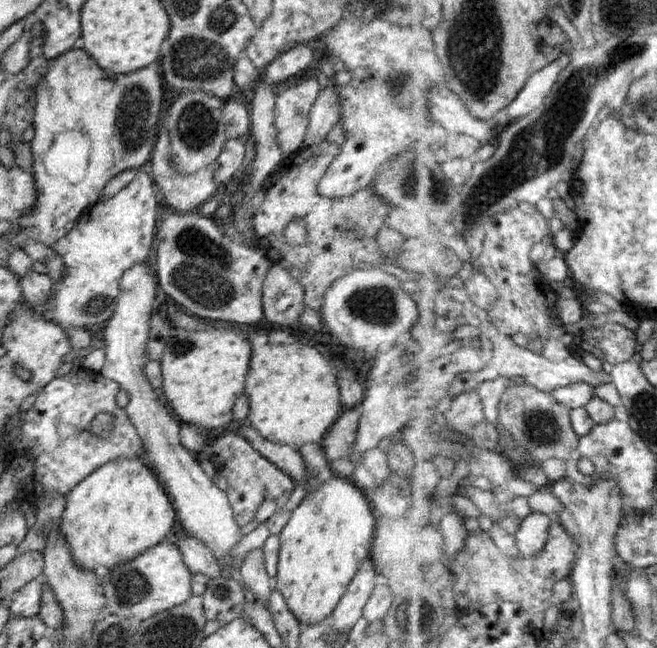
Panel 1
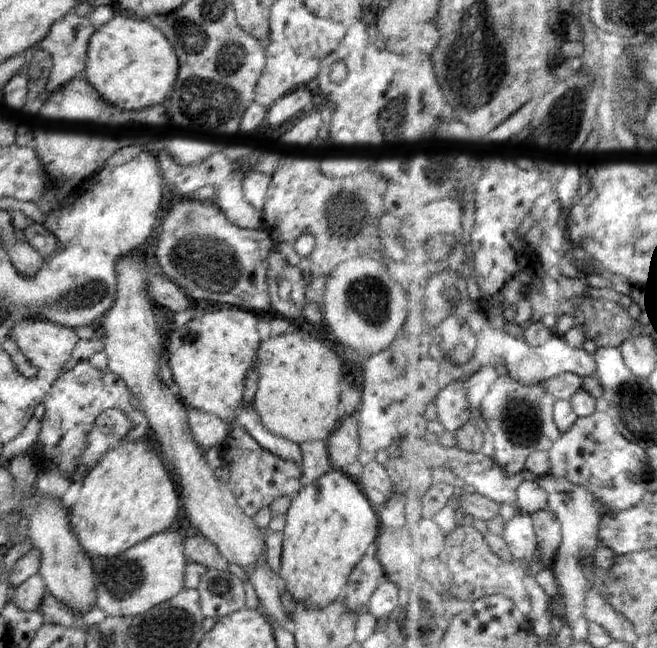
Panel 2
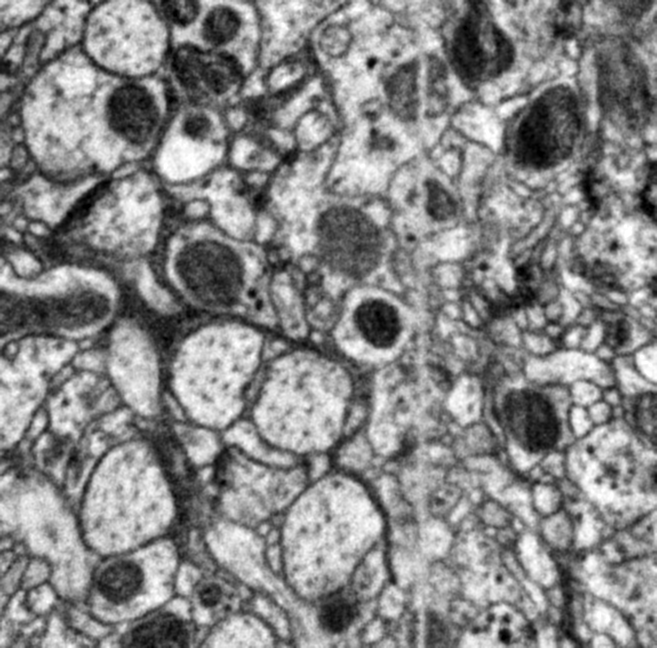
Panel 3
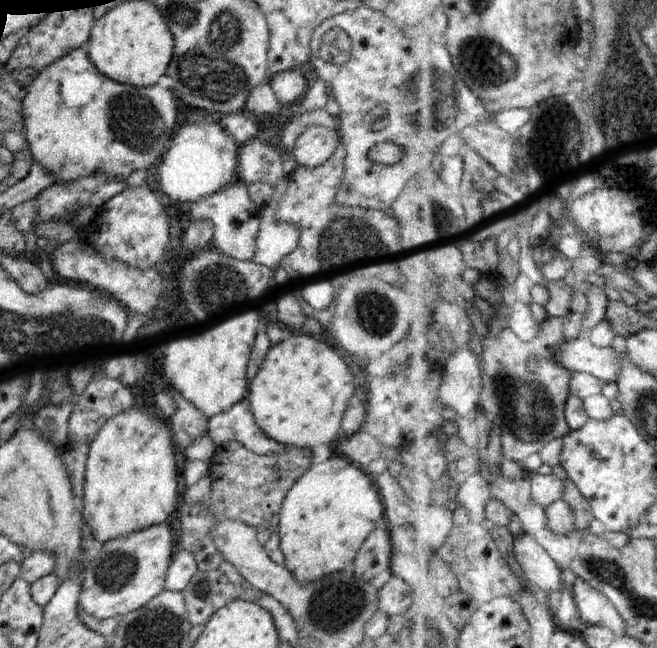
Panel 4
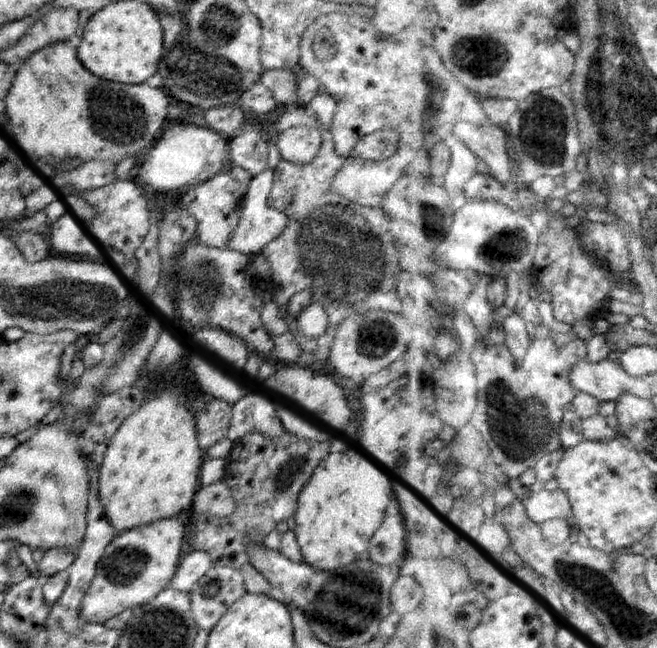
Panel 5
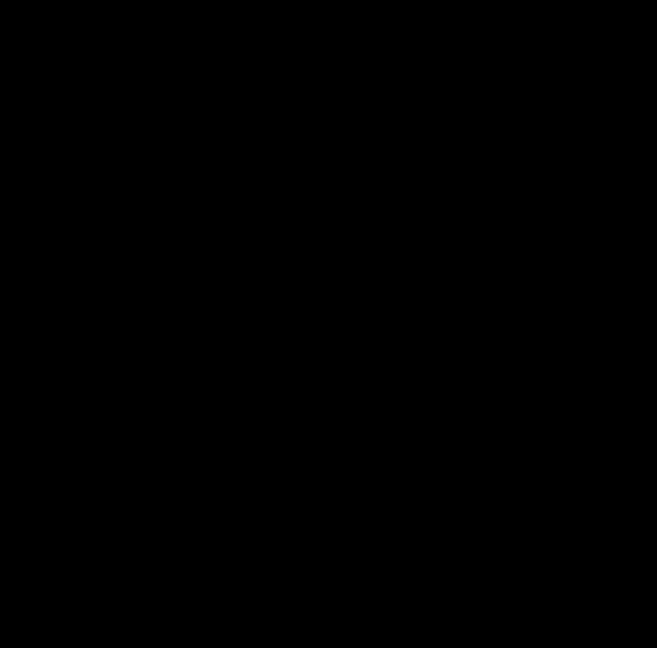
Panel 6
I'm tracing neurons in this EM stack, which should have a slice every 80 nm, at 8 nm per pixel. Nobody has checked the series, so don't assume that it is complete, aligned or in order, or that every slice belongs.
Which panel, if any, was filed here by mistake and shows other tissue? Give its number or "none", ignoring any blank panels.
none

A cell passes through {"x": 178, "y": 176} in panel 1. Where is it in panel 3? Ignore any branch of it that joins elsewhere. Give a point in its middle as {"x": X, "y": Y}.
{"x": 224, "y": 190}

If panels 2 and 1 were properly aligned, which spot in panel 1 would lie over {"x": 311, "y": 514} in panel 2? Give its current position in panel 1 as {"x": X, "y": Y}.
{"x": 309, "y": 517}

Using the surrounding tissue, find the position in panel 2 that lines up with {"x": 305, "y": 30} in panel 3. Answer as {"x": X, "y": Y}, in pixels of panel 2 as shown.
{"x": 308, "y": 60}

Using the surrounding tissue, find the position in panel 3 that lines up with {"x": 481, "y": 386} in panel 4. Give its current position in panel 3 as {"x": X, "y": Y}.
{"x": 485, "y": 396}

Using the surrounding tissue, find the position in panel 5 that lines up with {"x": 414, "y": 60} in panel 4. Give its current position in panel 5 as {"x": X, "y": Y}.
{"x": 405, "y": 58}

